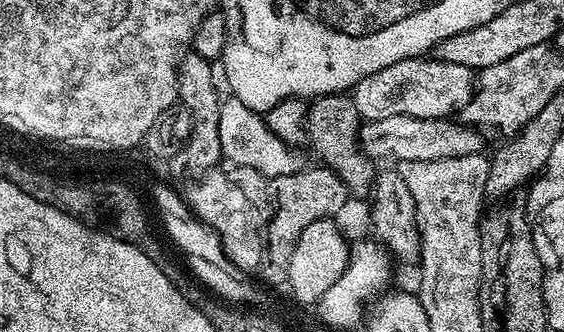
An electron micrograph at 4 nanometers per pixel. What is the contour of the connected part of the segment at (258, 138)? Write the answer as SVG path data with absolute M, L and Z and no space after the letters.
M228 95L220 102L218 115L218 139L222 143L222 157L225 162L242 167L254 167L268 178L299 173L302 168L300 157L293 146L270 131L267 120L261 114L246 107L238 98Z

